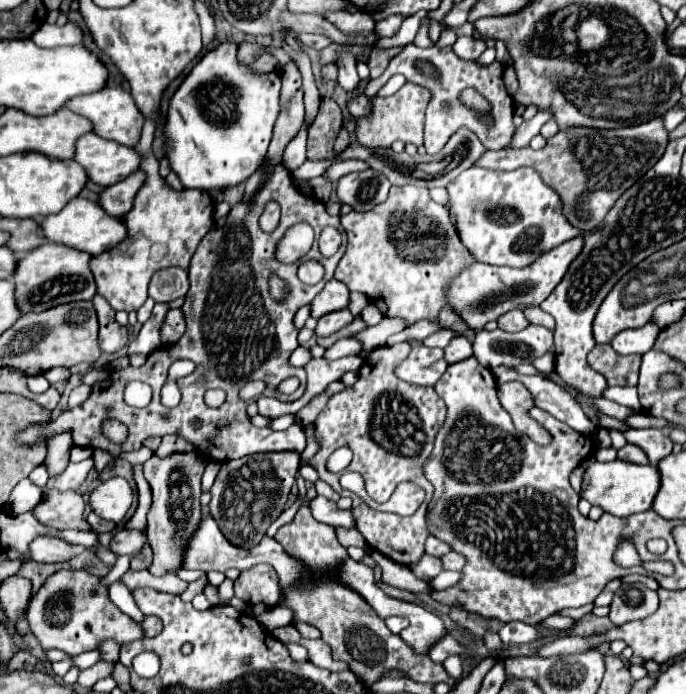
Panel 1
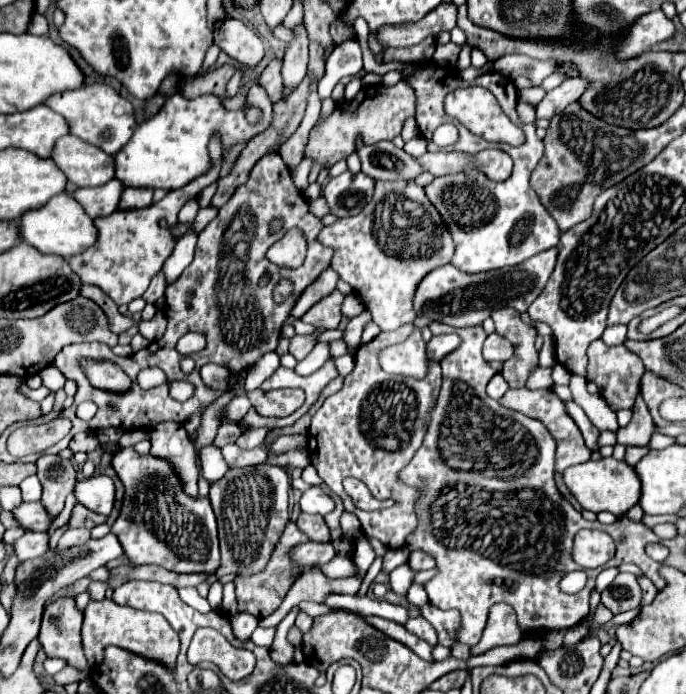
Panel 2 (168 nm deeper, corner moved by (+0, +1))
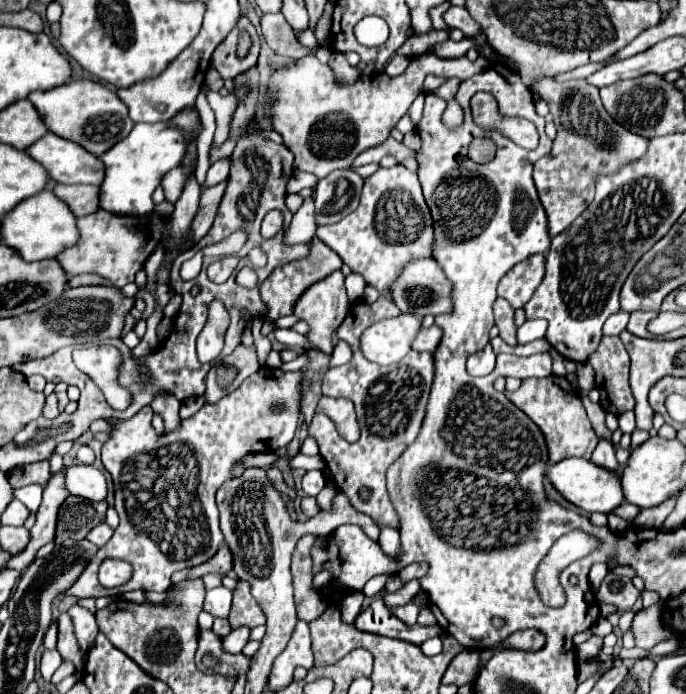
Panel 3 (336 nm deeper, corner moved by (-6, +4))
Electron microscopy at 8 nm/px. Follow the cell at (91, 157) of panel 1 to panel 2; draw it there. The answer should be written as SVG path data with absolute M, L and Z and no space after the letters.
M74 135L56 141L52 159L78 187L98 187L114 179L114 157Z

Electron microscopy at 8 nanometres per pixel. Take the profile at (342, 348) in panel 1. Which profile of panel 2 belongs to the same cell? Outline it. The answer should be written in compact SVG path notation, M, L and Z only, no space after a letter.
M326 341L326 343L318 343L318 345L312 349L312 353L296 365L294 371L298 371L300 375L310 375L310 373L314 373L316 369L320 369L328 359L330 359L330 343L328 343L328 341Z

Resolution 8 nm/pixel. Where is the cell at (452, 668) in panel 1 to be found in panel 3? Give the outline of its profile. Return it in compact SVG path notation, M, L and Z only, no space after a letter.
M430 638L428 642L420 644L420 650L422 650L424 654L428 654L428 656L436 656L436 654L442 652L442 640L440 640L440 638Z

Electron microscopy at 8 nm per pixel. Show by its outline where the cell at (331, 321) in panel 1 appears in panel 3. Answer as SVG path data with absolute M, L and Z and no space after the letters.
M336 270L328 278L322 278L320 282L314 282L312 286L308 286L308 290L304 290L304 294L300 294L300 298L294 306L294 316L304 320L310 326L310 330L306 334L308 342L312 346L316 346L318 350L324 350L320 338L324 338L328 342L328 338L334 334L334 330L346 318L348 310L350 310L350 300L346 296L346 288L344 288L344 274L340 270Z

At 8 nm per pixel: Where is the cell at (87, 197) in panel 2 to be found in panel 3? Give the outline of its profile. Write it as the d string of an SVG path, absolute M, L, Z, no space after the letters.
M56 184L56 188L52 192L72 210L72 214L76 218L88 216L88 214L98 210L98 186Z

